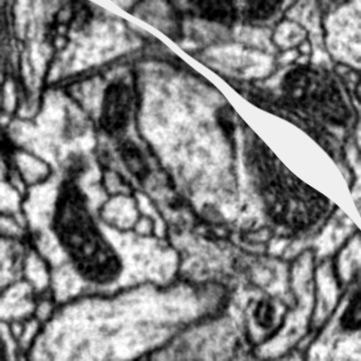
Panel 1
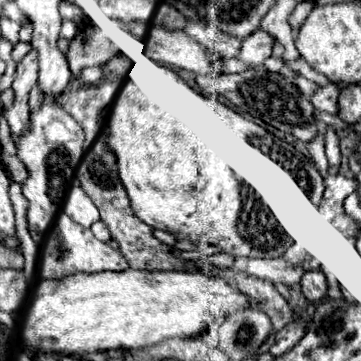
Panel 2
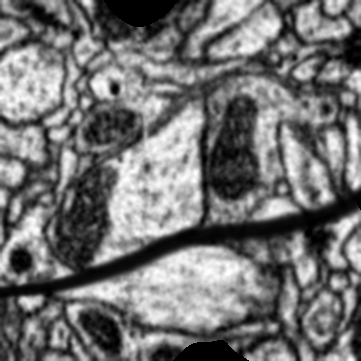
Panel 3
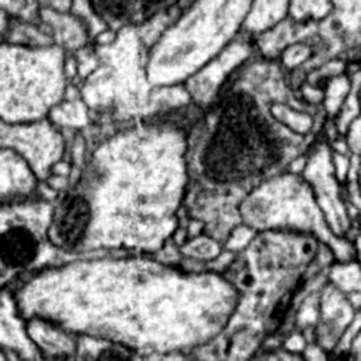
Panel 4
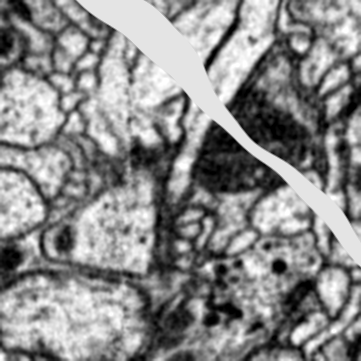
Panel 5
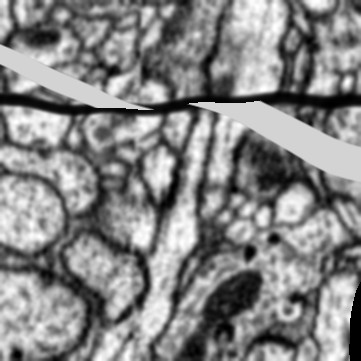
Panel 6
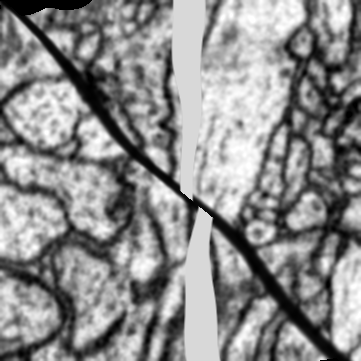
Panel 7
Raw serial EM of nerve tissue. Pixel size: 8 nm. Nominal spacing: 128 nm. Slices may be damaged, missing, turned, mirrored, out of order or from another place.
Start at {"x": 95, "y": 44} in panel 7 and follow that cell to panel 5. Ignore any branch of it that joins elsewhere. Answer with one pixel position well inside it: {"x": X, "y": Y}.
{"x": 48, "y": 17}

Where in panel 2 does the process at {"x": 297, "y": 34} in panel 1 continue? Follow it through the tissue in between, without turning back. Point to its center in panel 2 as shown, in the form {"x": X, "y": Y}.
{"x": 254, "y": 50}

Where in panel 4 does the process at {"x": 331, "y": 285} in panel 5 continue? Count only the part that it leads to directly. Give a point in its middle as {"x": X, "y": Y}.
{"x": 336, "y": 314}

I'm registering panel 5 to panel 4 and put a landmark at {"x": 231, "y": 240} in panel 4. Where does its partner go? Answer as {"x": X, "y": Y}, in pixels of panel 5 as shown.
{"x": 224, "y": 248}

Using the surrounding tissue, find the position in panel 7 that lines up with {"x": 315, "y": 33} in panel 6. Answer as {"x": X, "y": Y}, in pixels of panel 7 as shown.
{"x": 328, "y": 41}

